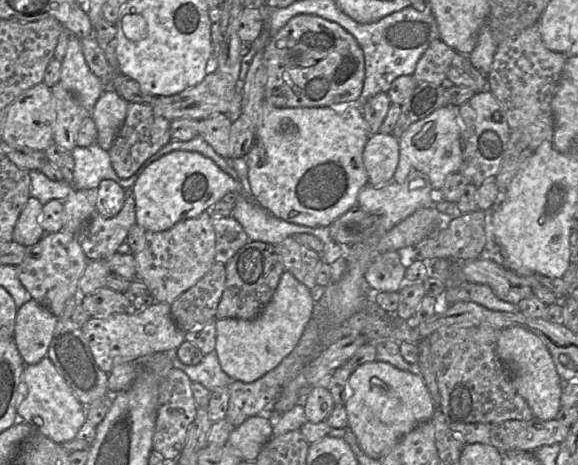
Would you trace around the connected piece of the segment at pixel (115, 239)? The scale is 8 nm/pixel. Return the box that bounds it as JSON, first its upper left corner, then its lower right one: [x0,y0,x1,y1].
[77,188,135,261]

